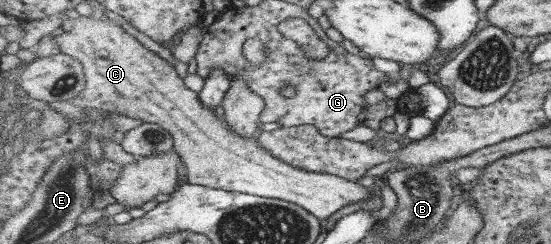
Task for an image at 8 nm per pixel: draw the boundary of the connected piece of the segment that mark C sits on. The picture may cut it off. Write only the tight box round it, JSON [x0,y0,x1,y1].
[53,16,377,220]

